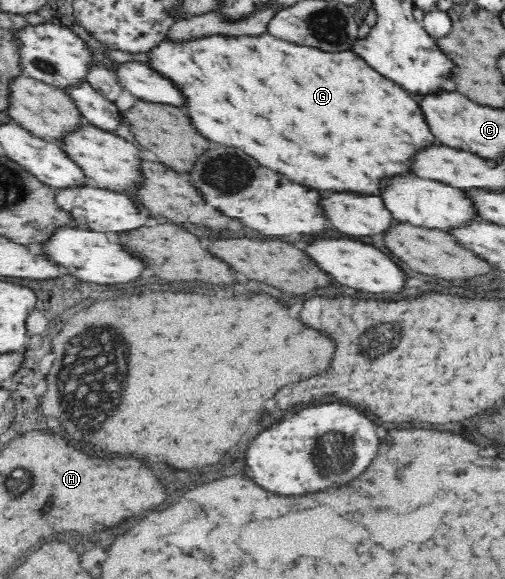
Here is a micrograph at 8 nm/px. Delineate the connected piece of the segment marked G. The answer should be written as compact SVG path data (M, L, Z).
M262 35L262 37L234 37L234 39L224 39L224 37L204 37L198 41L190 41L190 43L174 43L172 39L162 41L157 46L152 47L147 52L150 56L150 65L154 69L158 69L160 73L168 75L172 81L178 83L180 89L184 89L186 97L188 97L188 111L194 119L194 125L200 129L200 133L216 143L228 145L228 147L238 147L244 153L248 153L252 159L256 159L260 165L280 171L282 175L286 175L288 179L296 181L296 183L304 183L312 189L320 189L320 191L350 191L350 193L362 193L362 195L382 195L386 191L386 183L388 179L394 179L398 175L408 175L412 173L414 167L414 159L420 151L434 147L436 135L432 133L426 115L422 111L422 107L414 101L414 97L408 95L406 89L402 89L400 85L396 85L394 81L382 77L376 69L372 69L360 55L356 55L354 50L340 51L340 53L324 53L320 49L314 47L304 47L304 45L296 45L296 43L288 43L288 41L280 41L272 35Z

